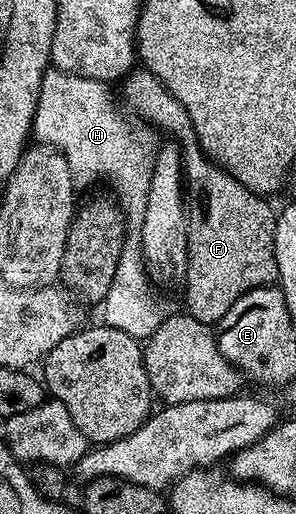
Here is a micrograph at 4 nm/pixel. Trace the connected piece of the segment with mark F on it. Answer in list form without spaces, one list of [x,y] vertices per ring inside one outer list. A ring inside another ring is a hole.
[[[133,69],[123,80],[124,99],[137,111],[145,124],[151,125],[157,132],[165,131],[173,135],[182,152],[184,164],[184,186],[186,188],[186,214],[188,216],[188,266],[182,272],[184,278],[184,299],[188,302],[187,314],[198,321],[209,325],[219,324],[222,317],[247,291],[275,284],[278,279],[276,250],[274,249],[274,233],[276,232],[277,212],[267,198],[256,195],[246,185],[242,185],[228,171],[216,166],[211,159],[204,156],[198,145],[194,129],[190,125],[190,117],[186,109],[172,94],[166,90],[147,69]]]

